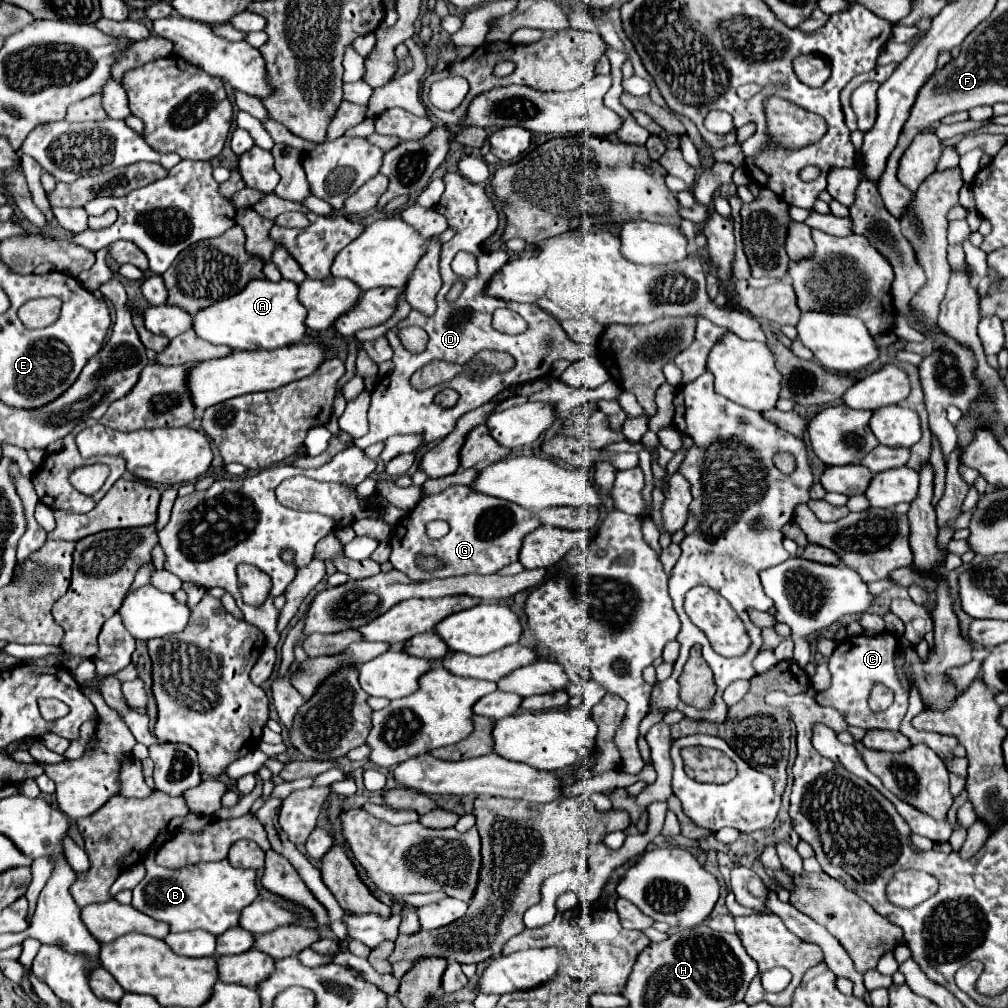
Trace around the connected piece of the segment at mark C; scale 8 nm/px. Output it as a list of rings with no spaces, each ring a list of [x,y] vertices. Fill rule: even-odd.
[[[890,631],[878,633],[878,635],[856,635],[856,637],[846,637],[842,643],[838,643],[838,647],[834,649],[832,657],[828,659],[828,667],[832,673],[832,685],[830,689],[822,691],[816,695],[816,701],[820,705],[828,705],[838,709],[848,725],[856,725],[862,729],[890,729],[890,731],[898,731],[900,721],[904,719],[906,711],[908,711],[908,691],[900,685],[898,673],[896,673],[896,665],[894,665],[894,657],[900,651],[900,643],[898,637]],[[874,683],[884,683],[886,687],[890,687],[894,691],[894,705],[890,705],[886,711],[874,713],[868,707],[868,695]]]

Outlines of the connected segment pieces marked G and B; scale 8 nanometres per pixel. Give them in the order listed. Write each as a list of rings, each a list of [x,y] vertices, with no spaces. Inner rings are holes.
[[[452,485],[440,493],[424,497],[396,525],[396,531],[390,539],[390,545],[392,545],[390,563],[398,571],[406,573],[412,581],[426,581],[434,577],[454,577],[454,575],[466,575],[472,571],[478,575],[490,575],[518,561],[518,553],[520,553],[524,537],[540,525],[542,523],[536,513],[516,503],[496,499],[492,495],[480,495],[480,491],[472,491],[466,485]],[[432,519],[448,521],[450,533],[438,541],[428,539],[426,525]],[[418,555],[438,557],[442,561],[442,567],[436,571],[424,571],[416,563]]]
[[[146,859],[144,867],[144,879],[132,889],[132,907],[158,921],[170,923],[172,933],[204,929],[220,935],[226,931],[218,937],[216,955],[240,955],[252,949],[254,933],[236,925],[242,909],[258,897],[254,869],[236,869],[228,859],[216,863],[194,863],[176,871],[156,865],[154,859]]]

